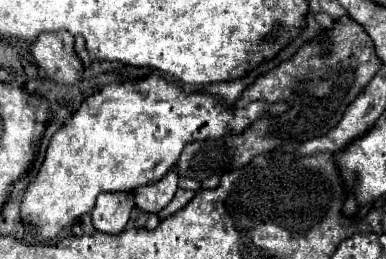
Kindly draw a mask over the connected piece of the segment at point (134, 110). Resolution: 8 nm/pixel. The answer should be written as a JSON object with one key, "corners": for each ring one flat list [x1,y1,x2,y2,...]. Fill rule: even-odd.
{"corners":[[150,74,134,84,110,84,98,94,88,96,74,112,70,122,52,136,40,172,24,192,20,206,22,222,26,222,26,226,30,226,42,242,52,242,68,224,74,224,80,216,94,208,96,196,100,192,132,192,138,186,152,184,176,164,186,144,206,138,218,140,230,130,242,132,244,126,252,124,266,110,272,114,282,114,284,104,266,106,264,102,252,102,242,110,232,110,224,108,224,102,216,100,214,96,202,94,198,90,182,90,172,78,162,74]]}

